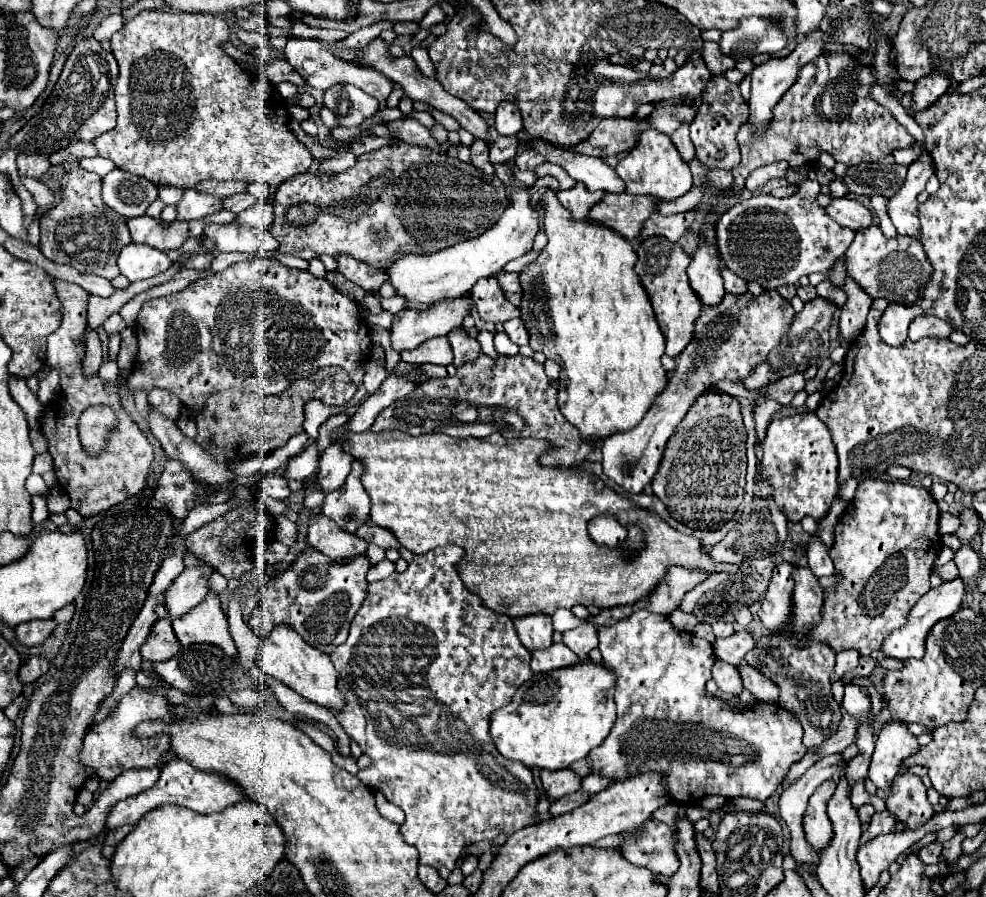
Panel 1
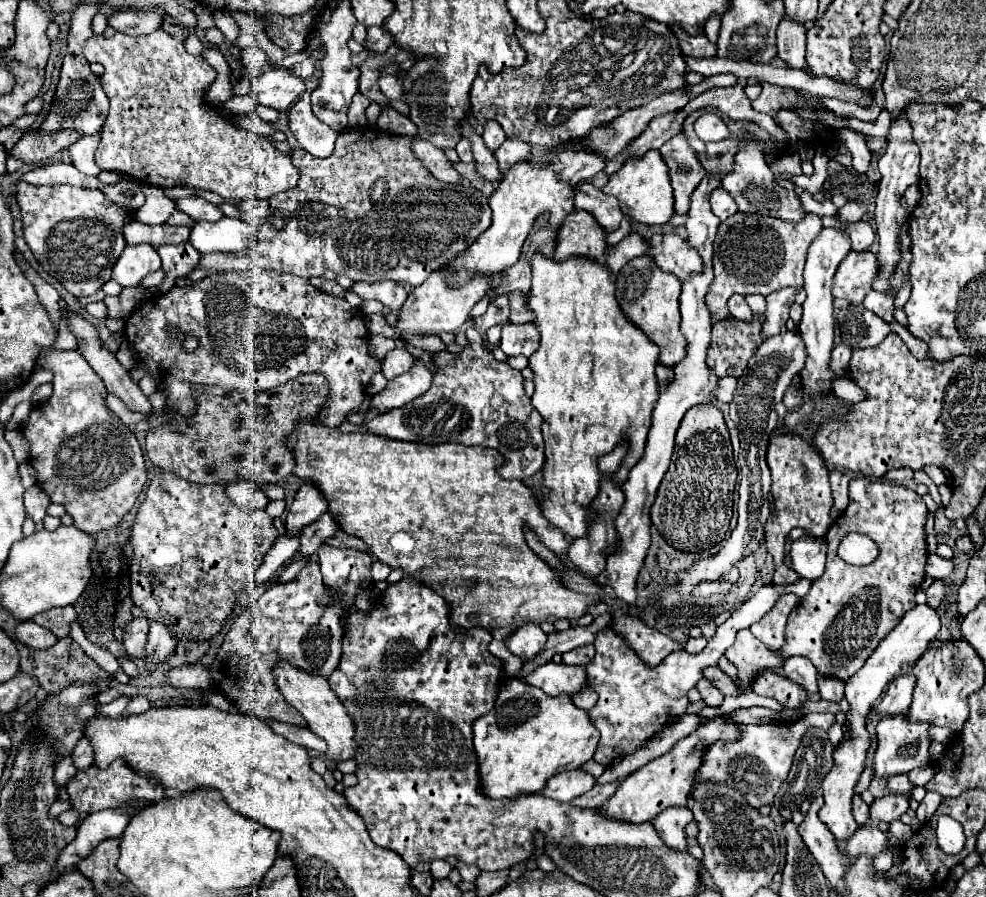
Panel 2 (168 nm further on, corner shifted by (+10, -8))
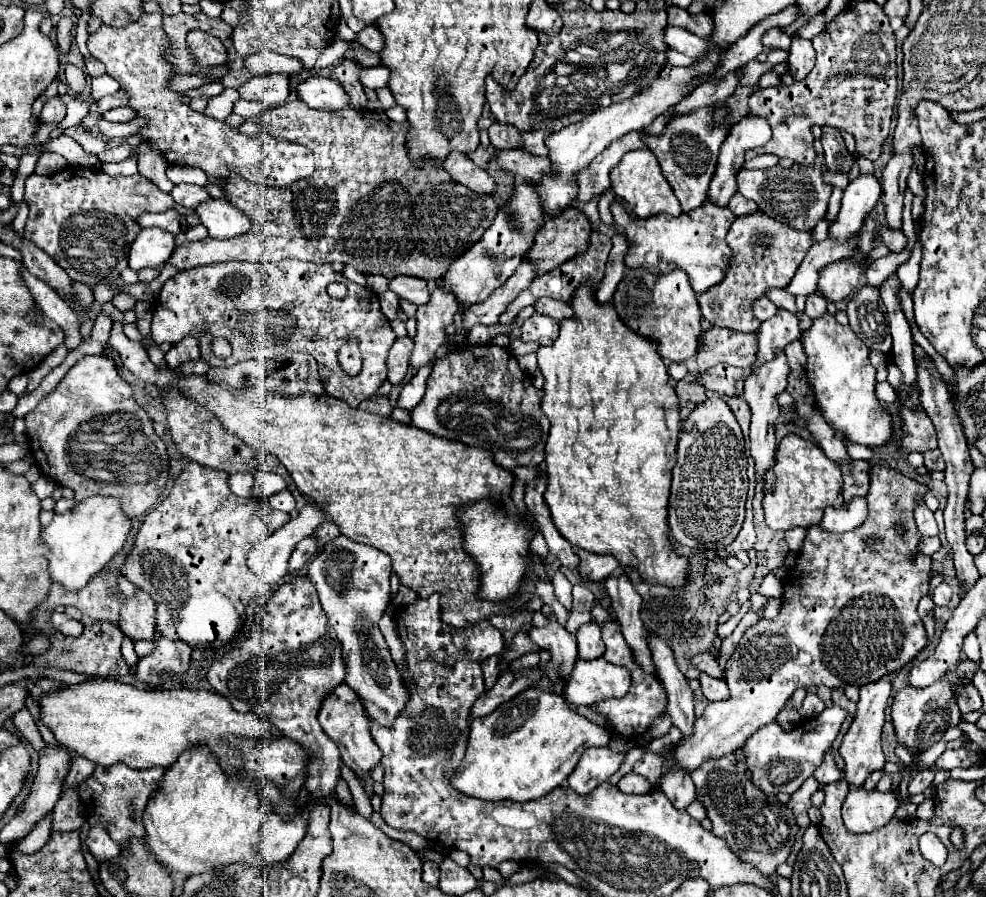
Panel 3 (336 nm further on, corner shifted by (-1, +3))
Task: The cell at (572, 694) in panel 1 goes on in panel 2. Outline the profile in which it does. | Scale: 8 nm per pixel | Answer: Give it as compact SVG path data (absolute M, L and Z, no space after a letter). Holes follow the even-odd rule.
M516 678L502 686L492 712L474 720L472 736L480 792L494 800L538 794L548 778L592 760L598 744L598 730L586 722L586 712L576 708L570 696L546 696Z

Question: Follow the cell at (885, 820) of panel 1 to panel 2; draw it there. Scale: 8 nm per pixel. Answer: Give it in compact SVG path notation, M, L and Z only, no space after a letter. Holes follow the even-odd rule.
M888 794L880 800L874 800L874 804L870 806L870 818L892 822L908 810L908 802L910 798L906 794Z

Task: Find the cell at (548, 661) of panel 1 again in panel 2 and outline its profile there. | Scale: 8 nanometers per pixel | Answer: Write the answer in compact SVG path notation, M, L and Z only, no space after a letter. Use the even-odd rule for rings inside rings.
M548 662L544 666L538 666L528 678L528 684L544 690L548 696L560 696L578 694L584 686L588 686L588 674L584 666L566 666Z

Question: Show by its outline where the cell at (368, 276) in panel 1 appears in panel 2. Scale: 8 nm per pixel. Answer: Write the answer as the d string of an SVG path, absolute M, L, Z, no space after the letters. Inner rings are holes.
M386 280L386 282L374 282L374 284L366 284L366 282L356 282L352 286L352 290L362 298L362 300L378 300L382 302L386 308L390 310L400 310L408 290L406 286Z

